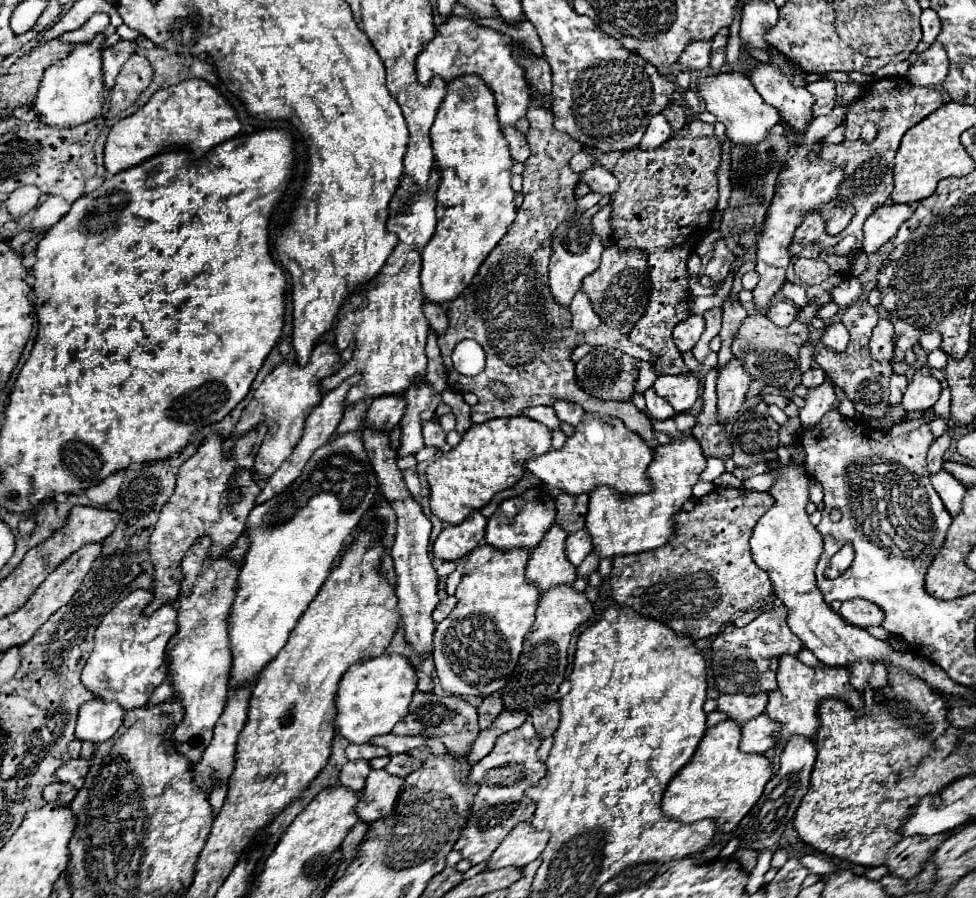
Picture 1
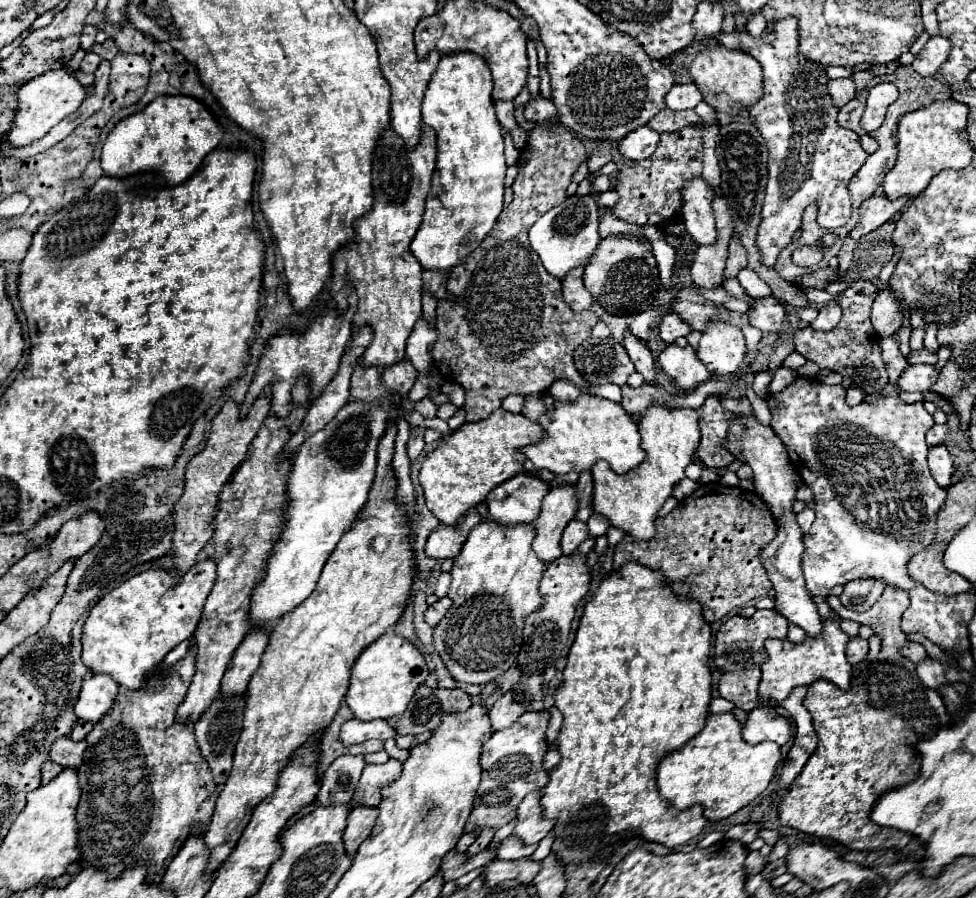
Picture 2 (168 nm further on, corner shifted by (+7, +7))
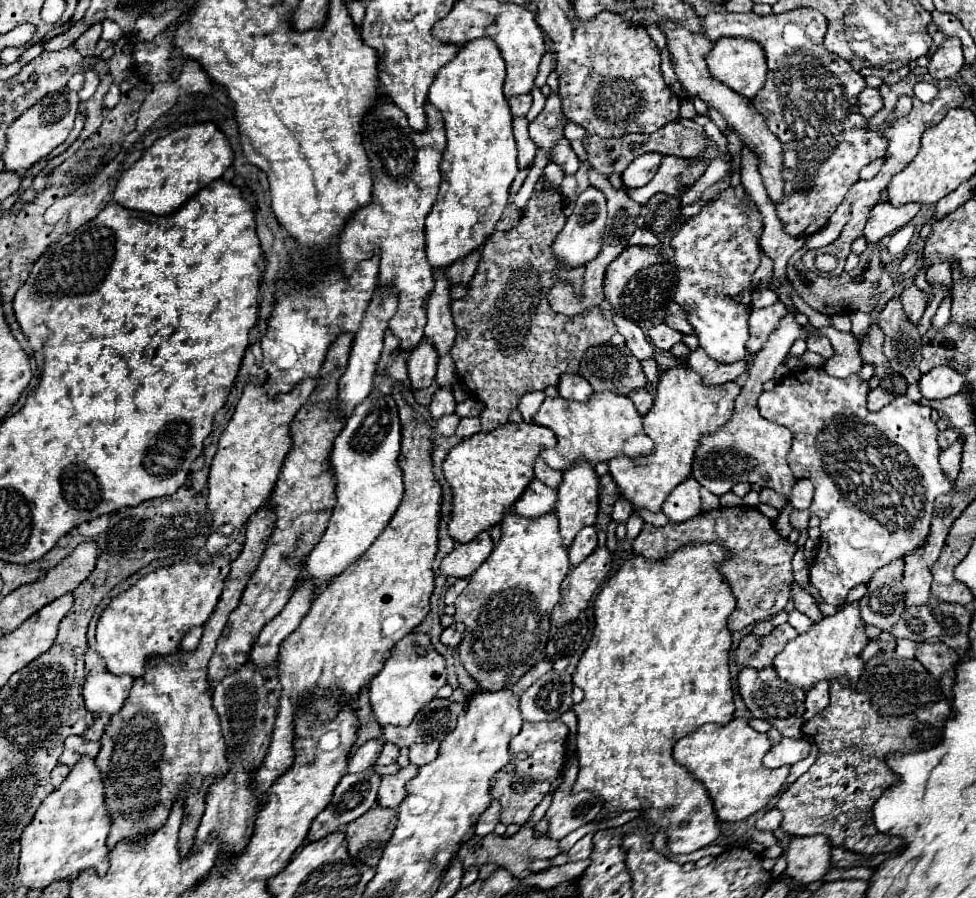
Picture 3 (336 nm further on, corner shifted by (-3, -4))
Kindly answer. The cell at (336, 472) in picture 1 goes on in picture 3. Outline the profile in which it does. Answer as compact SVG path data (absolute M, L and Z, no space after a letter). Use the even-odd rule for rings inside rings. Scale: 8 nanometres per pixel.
M372 390L344 426L346 428L334 442L336 446L330 458L332 474L338 480L338 502L324 536L306 558L306 572L312 576L318 590L328 586L334 576L346 570L366 552L366 548L372 546L396 514L404 496L404 480L398 466L402 436L394 398L390 394L382 394L380 390Z

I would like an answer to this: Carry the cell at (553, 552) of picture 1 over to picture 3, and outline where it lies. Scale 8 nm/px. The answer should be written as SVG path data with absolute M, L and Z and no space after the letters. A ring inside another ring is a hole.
M578 460L564 472L564 480L558 486L556 514L560 518L560 534L564 546L570 546L578 530L596 524L598 514L598 476L592 464Z

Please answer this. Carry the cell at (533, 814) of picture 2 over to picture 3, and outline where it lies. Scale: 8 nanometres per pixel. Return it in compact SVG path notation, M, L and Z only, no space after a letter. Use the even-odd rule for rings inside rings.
M574 756L566 762L564 772L564 782L552 794L552 804L546 812L546 820L550 824L548 834L552 840L562 840L578 826L592 822L594 816L602 810L602 800L598 800L594 792L572 794L574 780L578 776L578 762Z

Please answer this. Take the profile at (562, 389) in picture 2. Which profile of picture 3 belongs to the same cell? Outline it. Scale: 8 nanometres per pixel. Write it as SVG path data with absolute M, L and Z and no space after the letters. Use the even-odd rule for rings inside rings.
M566 374L566 376L562 376L562 380L558 382L558 390L560 390L562 398L578 400L578 402L588 400L594 394L594 390L590 388L588 380L582 378L580 374Z

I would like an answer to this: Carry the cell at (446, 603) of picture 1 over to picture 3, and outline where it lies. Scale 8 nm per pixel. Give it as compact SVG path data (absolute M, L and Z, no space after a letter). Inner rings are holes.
M452 624L450 628L446 628L444 632L442 632L442 644L446 644L446 646L452 646L452 648L456 648L460 642L462 642L462 636L464 636L464 626L462 624Z

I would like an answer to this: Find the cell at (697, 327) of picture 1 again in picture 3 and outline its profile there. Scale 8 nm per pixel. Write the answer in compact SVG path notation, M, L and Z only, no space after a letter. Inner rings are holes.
M658 324L658 326L652 326L648 330L648 336L652 340L652 344L660 350L670 350L676 342L682 342L682 334L678 330L672 330L668 328L666 324Z

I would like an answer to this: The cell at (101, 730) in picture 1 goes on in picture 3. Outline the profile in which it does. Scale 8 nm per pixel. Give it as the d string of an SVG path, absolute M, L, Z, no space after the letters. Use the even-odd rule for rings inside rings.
M106 670L90 672L82 690L86 708L90 712L118 712L130 694L132 682L132 676L114 676Z

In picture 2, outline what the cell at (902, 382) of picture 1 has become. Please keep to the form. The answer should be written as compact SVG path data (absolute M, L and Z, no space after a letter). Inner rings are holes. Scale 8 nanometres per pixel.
M882 339L882 341L880 341L880 347L882 347L882 357L884 357L884 365L886 365L886 369L888 369L890 383L896 383L898 377L902 375L902 371L906 369L908 361L906 361L906 357L900 353L896 339Z

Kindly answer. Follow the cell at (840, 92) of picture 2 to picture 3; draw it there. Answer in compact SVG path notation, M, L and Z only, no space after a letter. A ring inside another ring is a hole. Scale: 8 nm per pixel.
M866 88L862 92L862 96L858 96L858 106L860 106L860 114L862 116L872 118L884 106L882 96L880 96L880 90L878 88Z

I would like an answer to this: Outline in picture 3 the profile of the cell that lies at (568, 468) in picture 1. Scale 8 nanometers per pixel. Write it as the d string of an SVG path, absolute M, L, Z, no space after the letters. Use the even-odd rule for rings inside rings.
M602 392L586 402L566 402L560 396L548 396L540 410L534 414L534 422L550 428L558 444L554 450L544 450L542 458L556 470L570 468L578 458L586 458L596 464L602 460L612 460L616 456L638 458L652 452L654 444L642 428L642 416L628 400L628 396L618 396L614 392Z

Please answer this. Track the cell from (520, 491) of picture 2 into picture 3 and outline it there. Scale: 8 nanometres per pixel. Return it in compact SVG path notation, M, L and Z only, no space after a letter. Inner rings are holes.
M534 478L524 490L524 494L516 500L512 510L526 518L538 518L548 514L554 508L554 504L556 504L556 488L550 488L538 478Z

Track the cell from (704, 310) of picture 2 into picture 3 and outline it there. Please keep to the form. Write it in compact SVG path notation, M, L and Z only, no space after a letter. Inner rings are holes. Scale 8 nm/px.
M670 302L670 304L668 304L666 314L664 314L664 322L666 322L670 328L682 332L682 334L694 334L694 328L690 326L690 322L688 322L688 318L686 318L686 312L684 312L676 302Z

